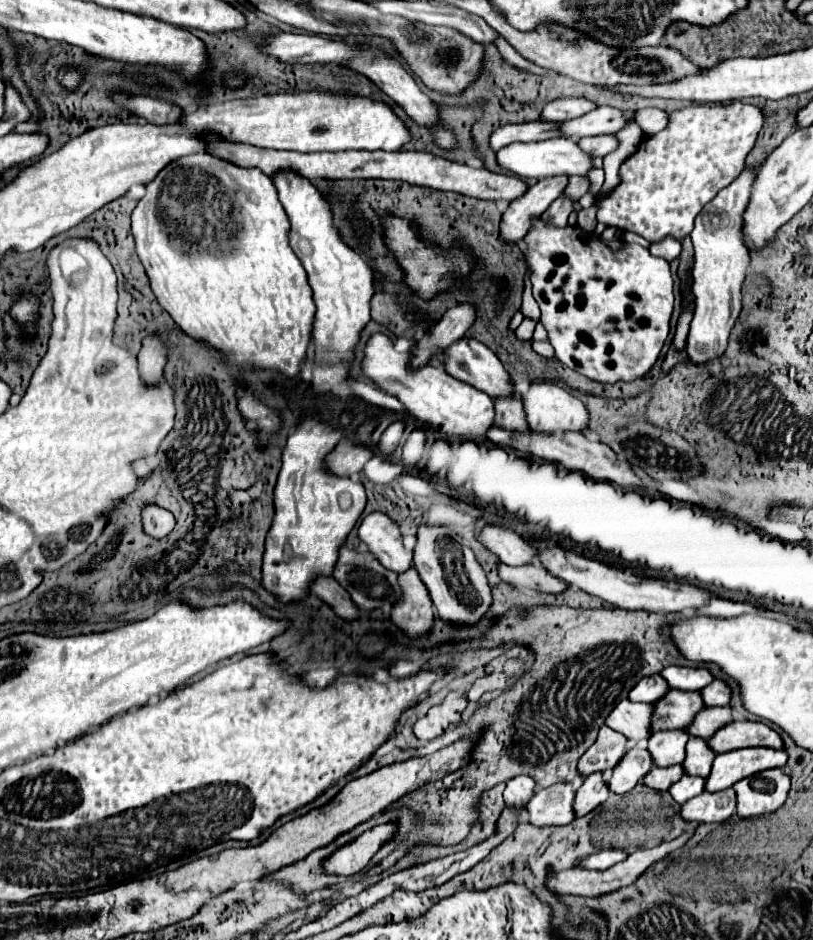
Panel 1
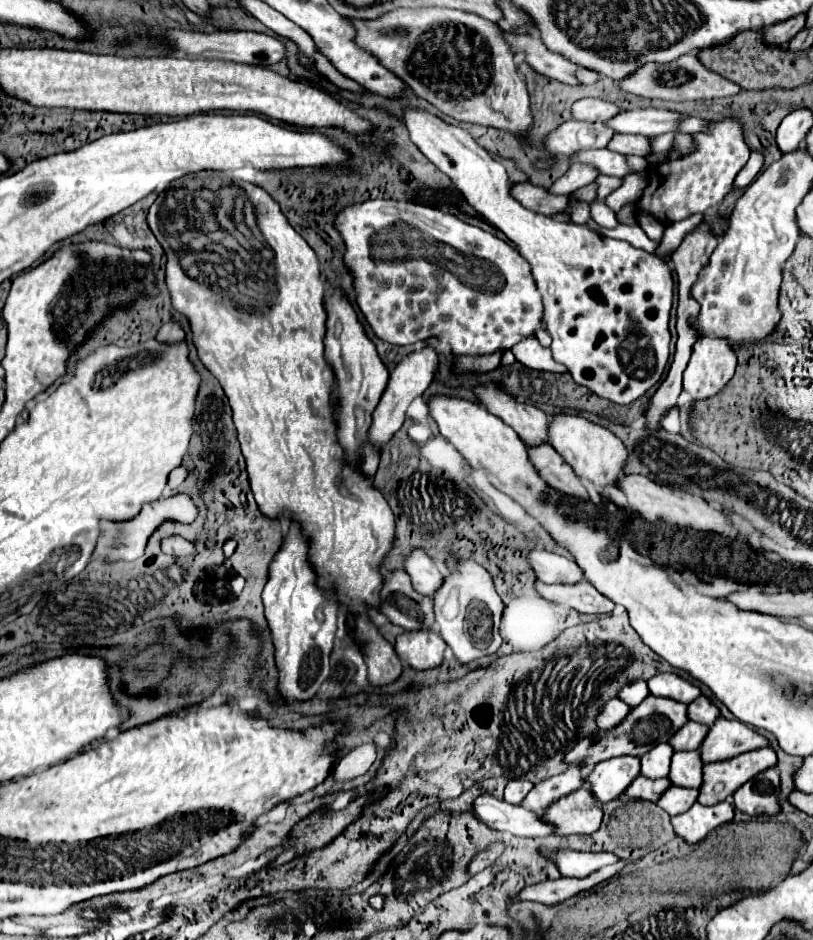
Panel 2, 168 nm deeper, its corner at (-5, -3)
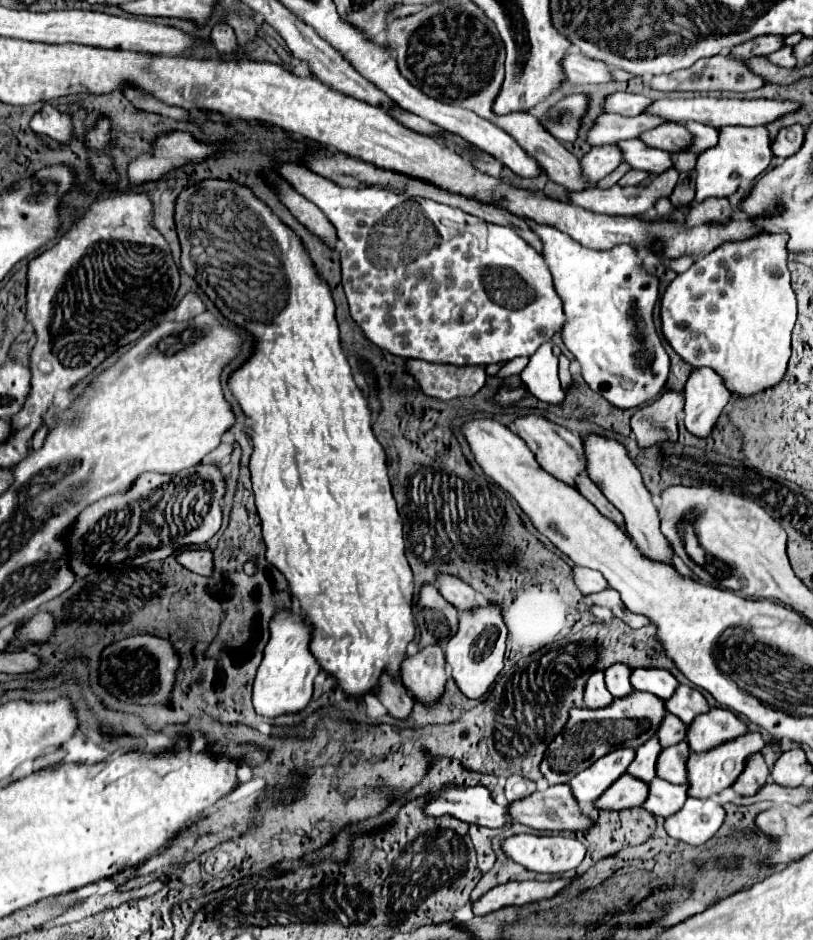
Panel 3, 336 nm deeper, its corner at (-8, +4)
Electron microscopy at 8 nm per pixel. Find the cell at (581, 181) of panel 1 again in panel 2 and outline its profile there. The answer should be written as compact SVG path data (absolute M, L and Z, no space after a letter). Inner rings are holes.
M598 176L594 180L598 184L598 198L604 200L612 190L616 190L622 184L622 178L610 178L610 176Z

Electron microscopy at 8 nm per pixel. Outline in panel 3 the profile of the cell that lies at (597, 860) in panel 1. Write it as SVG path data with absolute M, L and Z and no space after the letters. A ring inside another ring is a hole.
M529 833L511 835L501 841L501 849L513 863L525 867L527 871L547 873L547 875L557 875L575 869L581 865L585 857L583 843L577 841L575 837L563 837L563 835L529 835Z

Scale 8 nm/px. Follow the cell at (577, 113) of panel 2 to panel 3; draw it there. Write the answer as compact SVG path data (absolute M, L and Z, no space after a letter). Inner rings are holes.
M615 93L607 97L605 111L621 113L621 115L639 115L647 111L647 107L653 103L653 99L645 95L633 95L633 93Z

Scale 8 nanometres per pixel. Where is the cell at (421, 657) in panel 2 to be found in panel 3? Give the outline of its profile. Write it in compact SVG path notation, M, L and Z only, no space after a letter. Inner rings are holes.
M425 647L417 655L407 657L401 667L401 683L411 691L415 701L433 707L443 697L447 683L441 647Z

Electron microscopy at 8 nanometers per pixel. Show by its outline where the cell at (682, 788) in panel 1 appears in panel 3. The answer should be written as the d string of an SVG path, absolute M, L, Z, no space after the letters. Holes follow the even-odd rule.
M659 777L651 779L647 785L649 785L649 795L641 807L655 817L673 815L687 799L687 785L673 785Z

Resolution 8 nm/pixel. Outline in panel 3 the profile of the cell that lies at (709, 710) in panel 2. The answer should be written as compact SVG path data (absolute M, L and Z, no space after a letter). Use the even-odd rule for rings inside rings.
M679 685L673 693L673 697L665 701L665 709L669 713L677 715L685 725L689 725L691 719L695 719L695 715L709 711L709 703L701 695L701 691L697 691L695 687Z

